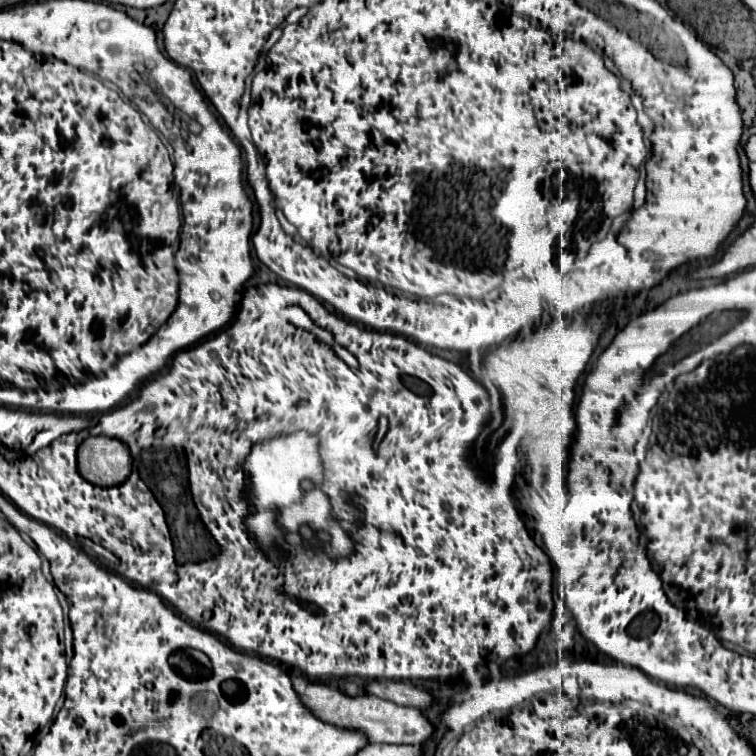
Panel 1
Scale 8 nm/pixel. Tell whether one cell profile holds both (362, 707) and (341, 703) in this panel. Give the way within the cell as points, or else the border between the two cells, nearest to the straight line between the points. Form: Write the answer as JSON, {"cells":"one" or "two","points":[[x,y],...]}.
{"cells":"one","points":[[352,706]]}

